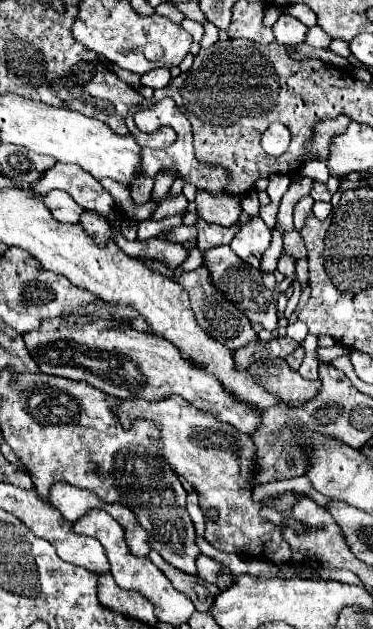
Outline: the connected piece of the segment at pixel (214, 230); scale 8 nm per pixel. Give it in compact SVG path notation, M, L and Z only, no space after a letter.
M198 219L196 229L198 229L198 249L206 251L208 247L214 247L214 245L228 245L232 241L232 237L234 237L236 225L216 227L216 225L206 223L204 219Z

